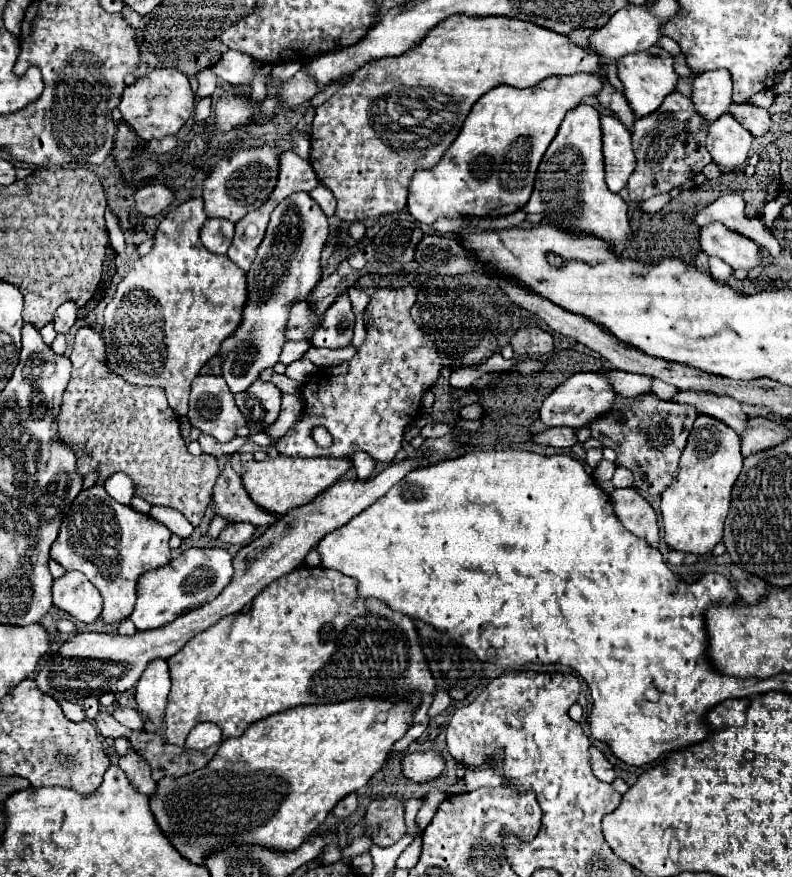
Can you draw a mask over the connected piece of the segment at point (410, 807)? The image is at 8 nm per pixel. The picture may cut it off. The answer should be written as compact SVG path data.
M410 798L410 800L406 800L406 826L408 826L408 832L414 834L414 836L418 836L416 834L418 828L414 824L414 818L416 818L418 810L422 808L422 802L424 802L424 798Z

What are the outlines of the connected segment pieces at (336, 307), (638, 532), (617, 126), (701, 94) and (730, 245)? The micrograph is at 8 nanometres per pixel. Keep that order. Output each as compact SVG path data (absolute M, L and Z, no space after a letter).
M340 294L334 304L324 312L318 328L314 330L312 344L316 348L344 348L350 344L354 330L354 314L348 294Z
M634 488L614 490L610 498L614 504L614 514L622 522L622 526L634 536L640 536L648 540L654 548L658 548L660 536L654 508Z
M602 116L602 152L604 152L604 170L606 186L610 192L620 192L630 174L634 172L636 160L632 152L630 132L614 116Z
M712 70L706 74L698 74L692 82L690 96L694 110L708 122L714 122L722 114L728 112L732 104L732 82L726 70Z
M712 222L700 228L700 244L708 256L718 256L728 262L734 270L752 270L758 266L758 244L734 234L720 222Z

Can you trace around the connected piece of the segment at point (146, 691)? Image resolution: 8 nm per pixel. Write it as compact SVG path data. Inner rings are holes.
M154 660L136 684L136 702L140 710L160 728L170 692L170 674L166 660Z

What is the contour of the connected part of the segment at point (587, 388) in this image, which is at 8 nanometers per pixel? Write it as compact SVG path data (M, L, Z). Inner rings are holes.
M580 372L568 378L562 386L558 386L542 404L542 422L546 426L584 426L594 420L598 414L610 406L614 400L614 390L608 384L608 378L596 372Z

